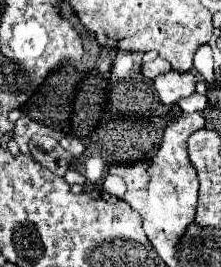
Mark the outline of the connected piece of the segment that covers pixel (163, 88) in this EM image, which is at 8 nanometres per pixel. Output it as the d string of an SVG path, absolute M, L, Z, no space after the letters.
M166 71L154 79L154 87L160 95L160 101L166 105L172 105L182 97L192 95L194 85L196 85L196 77L192 73Z

